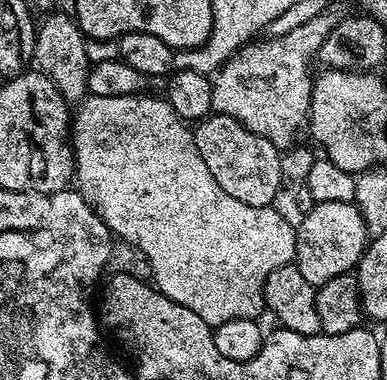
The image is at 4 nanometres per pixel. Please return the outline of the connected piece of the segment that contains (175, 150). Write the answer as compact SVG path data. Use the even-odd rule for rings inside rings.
M150 93L125 95L124 97L100 97L96 95L89 101L83 102L81 107L90 124L85 127L84 124L78 123L75 127L72 127L72 135L74 131L72 150L76 160L77 174L79 176L83 175L90 182L91 189L98 191L96 210L98 216L106 222L106 228L117 238L119 235L124 242L131 243L132 246L139 247L142 250L142 255L150 262L150 271L154 274L154 279L152 278L153 286L157 287L159 291L163 291L172 301L192 309L192 313L196 313L196 317L200 317L211 325L232 321L233 319L257 320L259 318L258 314L263 314L264 311L262 286L268 277L268 273L272 273L272 269L280 269L285 263L294 262L294 250L296 249L295 224L293 222L290 224L277 211L277 206L253 207L252 205L244 205L244 201L236 201L236 197L228 197L228 193L224 193L224 189L220 189L220 185L216 185L216 177L212 177L212 173L208 173L208 165L204 165L204 157L200 157L200 153L196 149L193 130L171 109L165 98L153 99Z

